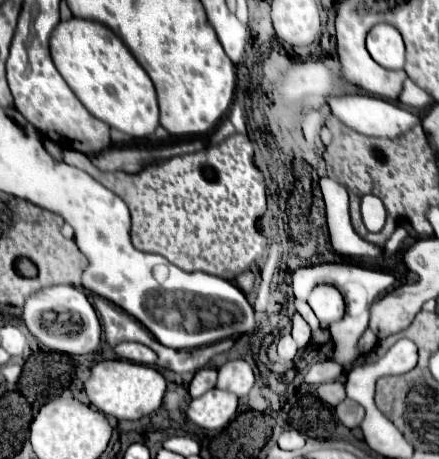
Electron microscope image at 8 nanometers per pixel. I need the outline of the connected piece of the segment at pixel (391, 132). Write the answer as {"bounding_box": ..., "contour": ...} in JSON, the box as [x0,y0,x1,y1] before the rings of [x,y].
{"bounding_box":[328,95,420,137],"contour":[[[340,95],[340,97],[328,97],[328,105],[332,109],[332,113],[346,123],[348,127],[356,129],[358,133],[364,135],[374,135],[374,137],[400,137],[408,127],[412,127],[414,123],[420,121],[420,117],[404,107],[398,107],[396,103],[388,103],[384,99],[376,99],[370,95]]]}

